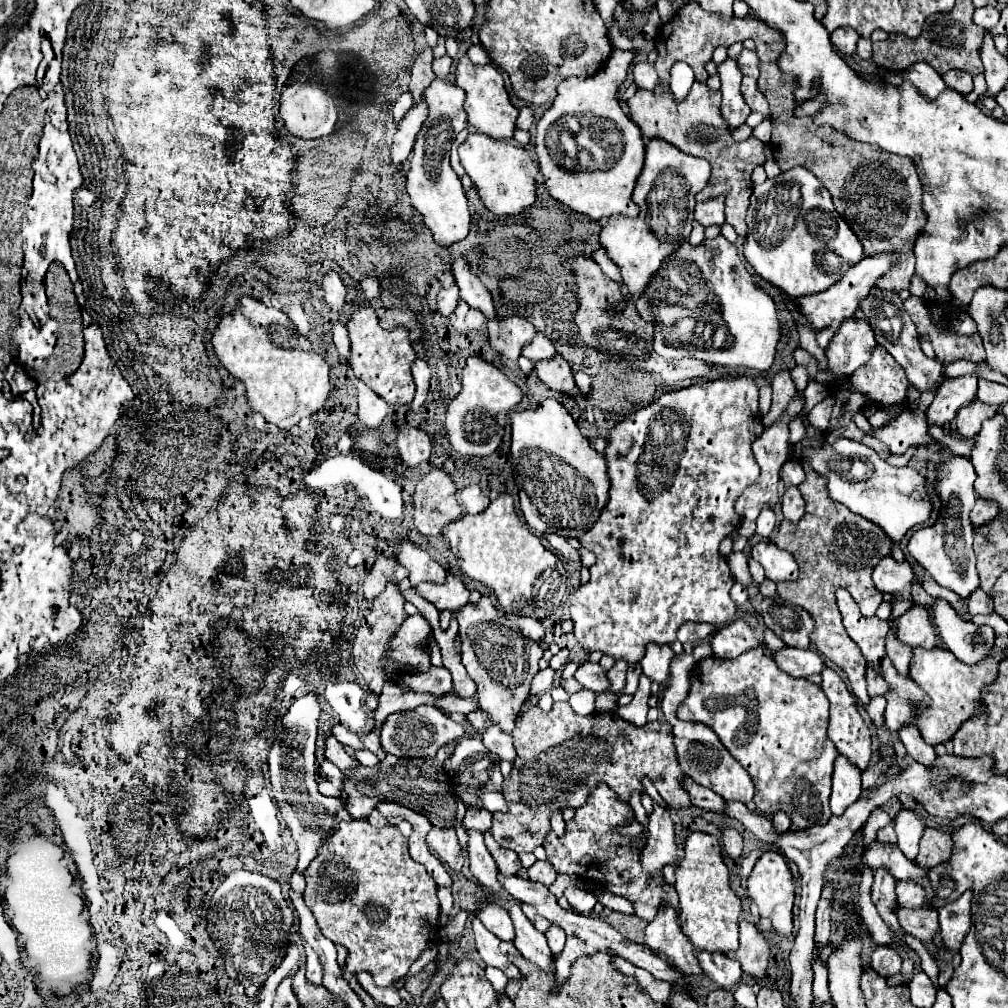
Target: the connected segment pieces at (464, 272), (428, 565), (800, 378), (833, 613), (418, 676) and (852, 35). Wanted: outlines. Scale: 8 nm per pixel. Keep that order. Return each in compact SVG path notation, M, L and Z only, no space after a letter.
M456 259L456 261L452 263L452 269L454 269L456 285L460 287L460 299L464 299L470 307L480 309L486 319L500 317L498 311L496 311L496 307L494 307L494 301L492 301L490 291L482 285L482 281L480 281L478 277L474 277L474 275L468 271L466 261L464 261L464 259Z
M402 543L398 547L398 561L410 571L408 579L412 583L412 587L420 585L422 581L442 583L448 577L448 571L442 565L438 565L426 551L422 551L410 543Z
M794 367L792 369L792 379L794 379L794 383L796 383L796 389L800 389L800 391L804 391L806 389L806 383L810 381L808 379L808 373L806 373L806 367Z
M802 461L802 467L806 471L806 481L798 489L806 501L806 513L796 525L780 525L780 531L774 539L780 549L786 549L794 555L800 567L800 577L792 583L778 583L778 593L782 599L804 607L814 617L816 629L810 635L812 645L816 645L824 659L844 669L852 693L860 699L862 705L868 705L870 697L866 693L866 659L862 657L858 645L846 635L834 593L836 589L846 587L846 591L850 591L858 603L860 613L864 617L872 617L878 605L884 601L882 593L872 583L872 571L882 557L890 555L894 541L884 537L882 529L876 525L838 525L838 521L832 517L836 501L828 497L824 479L808 463Z
M432 665L426 673L414 673L414 675L404 675L398 681L402 687L408 687L410 691L416 693L434 693L434 695L442 695L452 691L452 679L450 679L450 671L446 667L436 667Z
M840 27L840 29L830 33L830 39L840 55L854 55L856 41L860 39L860 35L850 27Z

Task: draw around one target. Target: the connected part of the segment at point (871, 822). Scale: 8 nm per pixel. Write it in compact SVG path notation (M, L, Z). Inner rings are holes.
M878 807L878 809L874 809L872 813L870 813L870 817L868 817L868 821L866 821L866 825L864 825L864 831L862 831L862 843L872 843L874 841L874 837L876 837L876 831L878 829L882 829L882 827L886 827L888 823L890 823L892 819L890 819L890 815L882 809L882 807Z

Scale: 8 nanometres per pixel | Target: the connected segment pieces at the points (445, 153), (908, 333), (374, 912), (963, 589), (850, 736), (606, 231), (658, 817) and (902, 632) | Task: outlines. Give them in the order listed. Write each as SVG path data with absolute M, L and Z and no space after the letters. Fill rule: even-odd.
M434 79L424 91L428 101L428 119L424 121L416 145L414 157L410 161L410 171L406 175L406 189L412 199L412 207L424 215L426 227L434 233L436 243L450 245L464 239L470 231L470 213L466 205L466 195L460 177L450 167L450 145L456 135L468 125L464 111L464 91L454 83Z
M876 289L876 295L868 295L866 301L860 303L860 311L870 321L878 345L882 345L904 367L906 377L908 377L908 381L910 381L912 387L916 387L920 393L922 391L936 391L938 385L942 385L946 381L944 365L940 361L928 359L922 353L916 325L912 323L912 319L904 311L904 305L902 305L902 299L898 297L898 293L884 293L884 291Z
M354 819L350 823L340 821L336 831L324 841L320 853L304 873L304 901L314 913L322 935L336 945L344 945L348 949L346 967L352 973L362 969L370 971L374 975L374 983L380 987L386 987L408 973L410 965L422 953L422 937L426 937L426 947L438 941L436 931L440 919L440 901L436 895L438 887L434 879L428 875L424 865L410 859L408 839L398 829L390 827L392 825L386 825L382 829L372 827L368 819Z
M954 455L954 457L938 463L936 481L934 481L934 491L938 493L940 503L942 503L938 521L934 525L920 527L910 537L910 543L908 543L910 555L930 573L930 577L938 585L956 591L964 599L980 585L978 573L976 573L976 559L974 559L974 551L972 551L974 529L968 519L968 513L976 501L976 493L972 487L974 481L976 481L976 473L974 473L974 465L970 463L968 457Z
M832 667L822 669L822 691L826 693L830 701L830 721L828 721L828 737L834 741L838 753L846 755L854 765L858 765L862 771L868 767L872 749L870 749L870 729L862 721L858 707L856 707L856 697L846 689L844 681Z
M652 139L646 145L646 165L632 195L634 203L640 207L640 215L634 219L610 217L600 233L600 245L620 269L626 301L642 297L646 285L650 283L650 277L654 277L662 261L690 237L696 205L694 195L708 183L708 179L710 163L706 159L686 155L674 145L660 139ZM666 209L670 209L672 215L668 215Z
M654 805L654 813L650 815L650 833L646 847L640 855L642 869L648 873L660 873L666 865L674 863L676 843L674 843L674 823L670 819L670 811Z
M914 605L904 615L900 615L896 621L896 639L902 645L910 647L922 647L922 649L934 649L936 645L936 631L930 621L930 613L922 605Z

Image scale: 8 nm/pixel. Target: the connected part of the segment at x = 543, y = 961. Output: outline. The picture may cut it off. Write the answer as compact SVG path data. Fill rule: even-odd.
M512 905L508 909L512 921L514 921L514 927L516 927L516 939L514 939L514 945L516 949L532 963L540 965L544 971L554 971L552 965L554 965L554 953L550 951L550 947L546 945L546 935L536 931L534 925L528 921L528 917L522 913L520 905Z

